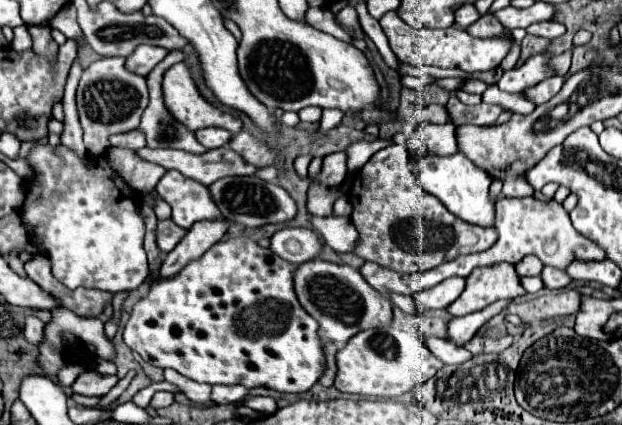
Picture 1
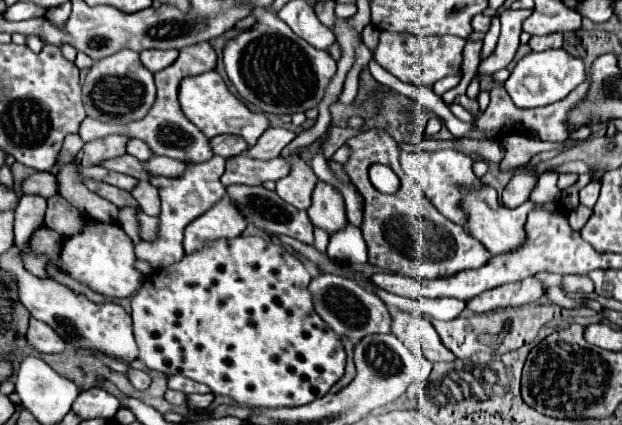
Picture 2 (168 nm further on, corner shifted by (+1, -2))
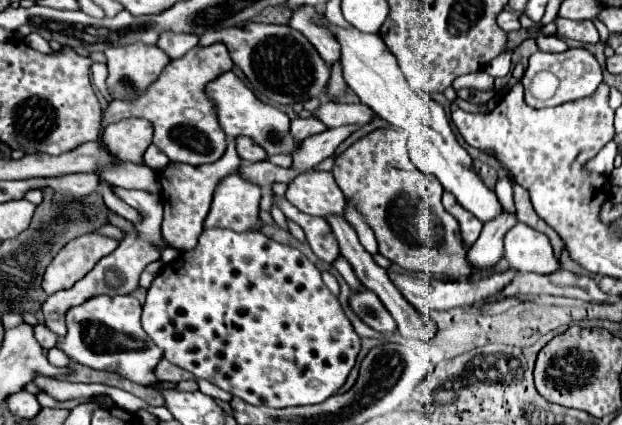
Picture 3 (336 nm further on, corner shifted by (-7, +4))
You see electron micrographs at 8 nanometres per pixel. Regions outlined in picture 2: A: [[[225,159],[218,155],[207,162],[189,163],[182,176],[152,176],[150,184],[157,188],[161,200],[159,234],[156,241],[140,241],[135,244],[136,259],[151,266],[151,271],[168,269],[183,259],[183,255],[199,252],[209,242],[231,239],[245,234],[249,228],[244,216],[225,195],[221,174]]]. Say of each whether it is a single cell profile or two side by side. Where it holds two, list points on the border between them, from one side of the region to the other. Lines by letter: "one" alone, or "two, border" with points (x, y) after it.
A: two, border (225, 195), (220, 201), (196, 217), (184, 229), (182, 234), (182, 251), (184, 253)

